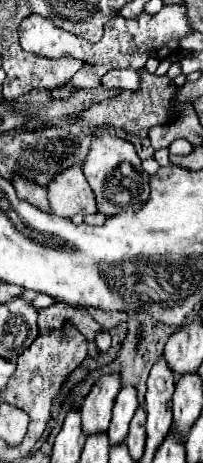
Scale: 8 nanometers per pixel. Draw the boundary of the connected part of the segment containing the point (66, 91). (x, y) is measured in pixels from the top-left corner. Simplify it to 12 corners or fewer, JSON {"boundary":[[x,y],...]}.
{"boundary":[[70,81],[50,89],[52,99],[70,99],[78,87]]}

